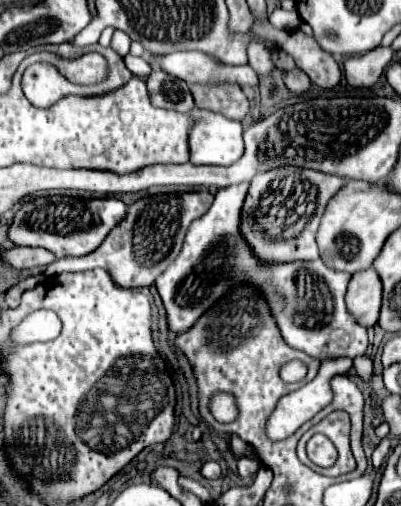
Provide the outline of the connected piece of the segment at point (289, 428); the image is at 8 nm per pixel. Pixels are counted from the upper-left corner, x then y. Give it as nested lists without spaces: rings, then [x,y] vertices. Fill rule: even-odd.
[[[326,358],[326,360],[320,360],[320,369],[316,377],[304,384],[300,390],[296,392],[290,392],[286,396],[282,396],[274,408],[274,412],[270,414],[268,422],[266,422],[266,436],[270,440],[286,440],[288,436],[292,436],[304,422],[308,422],[312,416],[316,416],[326,404],[330,404],[332,400],[332,390],[330,390],[330,378],[336,376],[336,374],[346,374],[348,370],[352,368],[352,360],[350,358]]]

